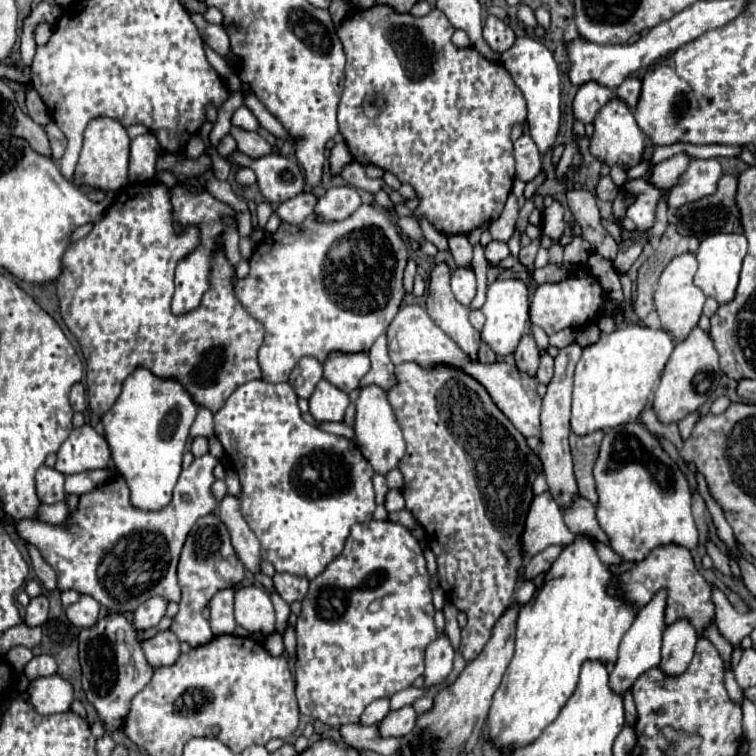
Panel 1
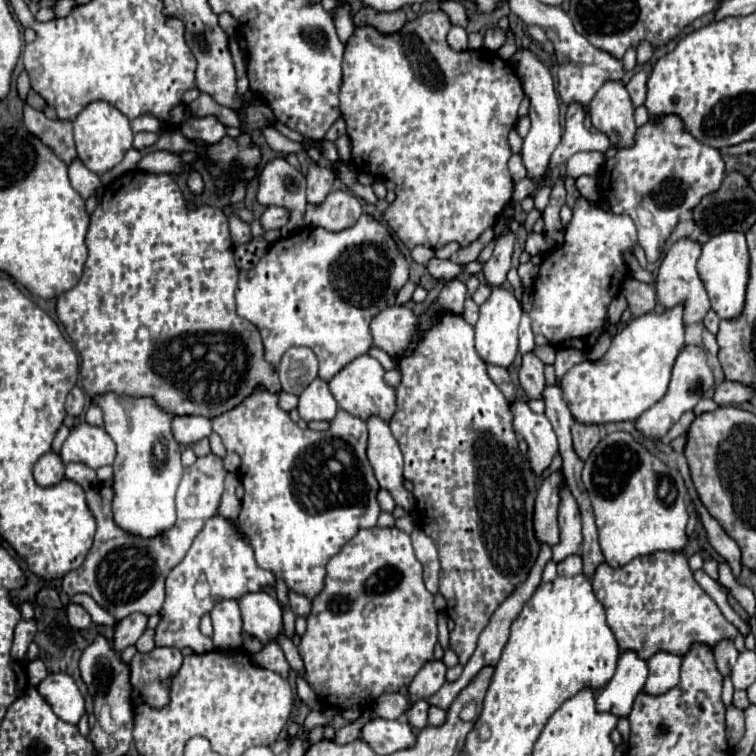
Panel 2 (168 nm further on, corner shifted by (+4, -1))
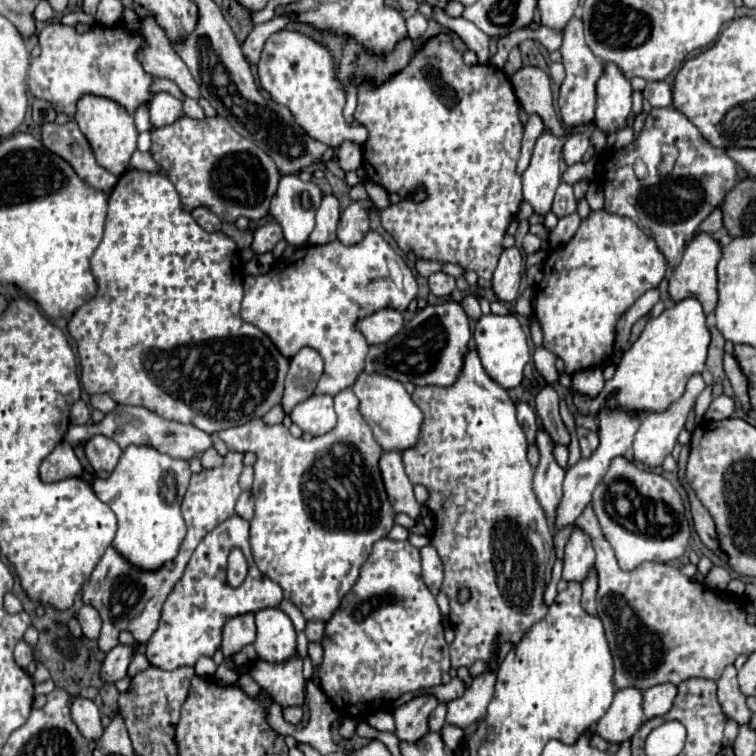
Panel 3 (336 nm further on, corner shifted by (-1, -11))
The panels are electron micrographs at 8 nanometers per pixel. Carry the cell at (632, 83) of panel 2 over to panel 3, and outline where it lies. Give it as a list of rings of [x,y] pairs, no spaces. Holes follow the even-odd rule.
[[[647,82],[643,98],[647,98],[653,108],[669,106],[673,102],[673,88],[669,82]]]

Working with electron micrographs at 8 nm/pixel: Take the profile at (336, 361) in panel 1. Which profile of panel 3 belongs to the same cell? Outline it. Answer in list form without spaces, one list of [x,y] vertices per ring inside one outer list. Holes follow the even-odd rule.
[[[361,372],[359,378],[353,384],[353,392],[361,400],[361,414],[367,420],[367,424],[373,430],[375,440],[385,452],[405,452],[413,448],[421,436],[421,420],[423,412],[413,402],[411,394],[405,390],[405,386],[393,378],[381,376],[381,374],[367,374]]]

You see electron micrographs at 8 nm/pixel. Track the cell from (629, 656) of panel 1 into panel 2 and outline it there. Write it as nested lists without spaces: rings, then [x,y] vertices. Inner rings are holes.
[[[624,650],[620,654],[616,674],[596,696],[598,712],[628,716],[636,694],[644,688],[646,678],[648,678],[646,660],[642,660],[634,650]]]

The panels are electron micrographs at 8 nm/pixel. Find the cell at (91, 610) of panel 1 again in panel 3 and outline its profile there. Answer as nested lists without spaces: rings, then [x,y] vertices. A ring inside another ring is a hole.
[[[85,604],[81,610],[79,610],[79,616],[77,616],[81,628],[83,628],[83,636],[87,638],[99,638],[99,632],[101,632],[101,616],[99,612]]]

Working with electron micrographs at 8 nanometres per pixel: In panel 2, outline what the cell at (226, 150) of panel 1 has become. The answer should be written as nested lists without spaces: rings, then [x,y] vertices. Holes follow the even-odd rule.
[[[206,116],[206,118],[190,118],[182,124],[182,134],[190,140],[200,140],[206,144],[216,144],[222,142],[226,136],[226,128],[218,122],[216,116]]]

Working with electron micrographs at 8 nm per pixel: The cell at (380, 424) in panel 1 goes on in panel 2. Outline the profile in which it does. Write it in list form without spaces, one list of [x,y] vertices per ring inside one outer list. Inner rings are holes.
[[[368,418],[366,420],[368,426],[368,460],[374,468],[376,480],[382,488],[386,488],[394,502],[402,508],[412,508],[414,506],[414,496],[404,490],[402,482],[402,452],[400,446],[396,442],[396,438],[390,432],[388,422],[384,422],[382,418]]]

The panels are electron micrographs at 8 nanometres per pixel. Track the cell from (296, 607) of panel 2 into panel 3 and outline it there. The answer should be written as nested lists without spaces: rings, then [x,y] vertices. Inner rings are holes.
[[[307,622],[305,634],[307,634],[309,642],[321,642],[323,630],[325,630],[325,624],[323,624],[323,622]]]

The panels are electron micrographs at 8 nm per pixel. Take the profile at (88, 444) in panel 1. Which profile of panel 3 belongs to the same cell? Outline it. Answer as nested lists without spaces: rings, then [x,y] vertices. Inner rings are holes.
[[[93,436],[85,446],[85,454],[95,472],[101,472],[101,470],[113,472],[113,468],[121,458],[121,448],[117,446],[117,442],[105,436]]]

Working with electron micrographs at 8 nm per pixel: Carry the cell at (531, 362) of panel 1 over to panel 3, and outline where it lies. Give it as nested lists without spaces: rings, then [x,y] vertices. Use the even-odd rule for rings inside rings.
[[[545,386],[537,392],[537,414],[543,422],[543,428],[553,438],[553,442],[569,446],[571,436],[559,416],[559,396],[551,386]]]

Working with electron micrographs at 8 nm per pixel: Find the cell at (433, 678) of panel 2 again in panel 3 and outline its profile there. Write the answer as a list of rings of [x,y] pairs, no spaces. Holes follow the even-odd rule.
[[[419,696],[407,702],[405,706],[397,708],[393,716],[395,716],[395,726],[397,726],[395,734],[399,742],[413,744],[421,736],[425,736],[425,732],[429,732],[429,726],[427,726],[429,714],[433,712],[437,704],[439,702],[435,696]]]

